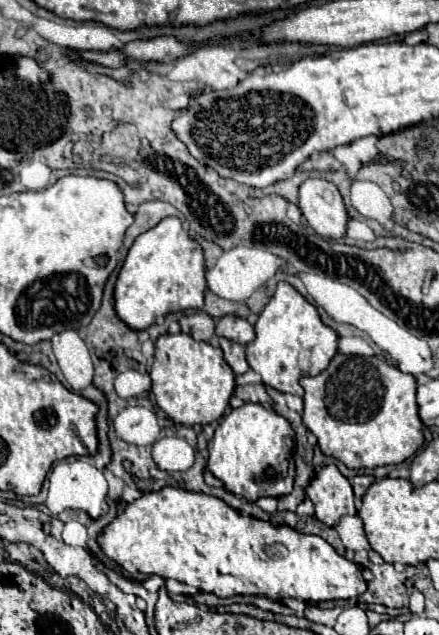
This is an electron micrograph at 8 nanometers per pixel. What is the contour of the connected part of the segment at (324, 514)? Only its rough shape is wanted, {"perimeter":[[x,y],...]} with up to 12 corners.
{"perimeter":[[334,464],[306,488],[314,516],[338,526],[354,516],[354,492]]}

